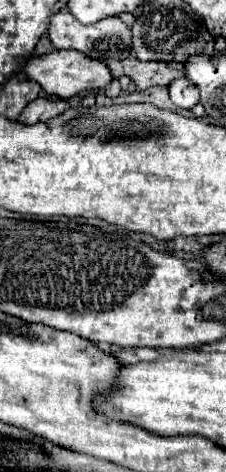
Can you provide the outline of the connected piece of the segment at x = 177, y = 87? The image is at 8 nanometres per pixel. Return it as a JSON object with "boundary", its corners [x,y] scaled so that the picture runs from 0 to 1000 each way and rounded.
{"boundary":[[[788,165],[788,169],[761,169],[752,182],[752,212],[788,225],[788,229],[823,229],[841,233],[867,216],[876,216],[876,186],[858,186],[858,178],[823,165]]]}

